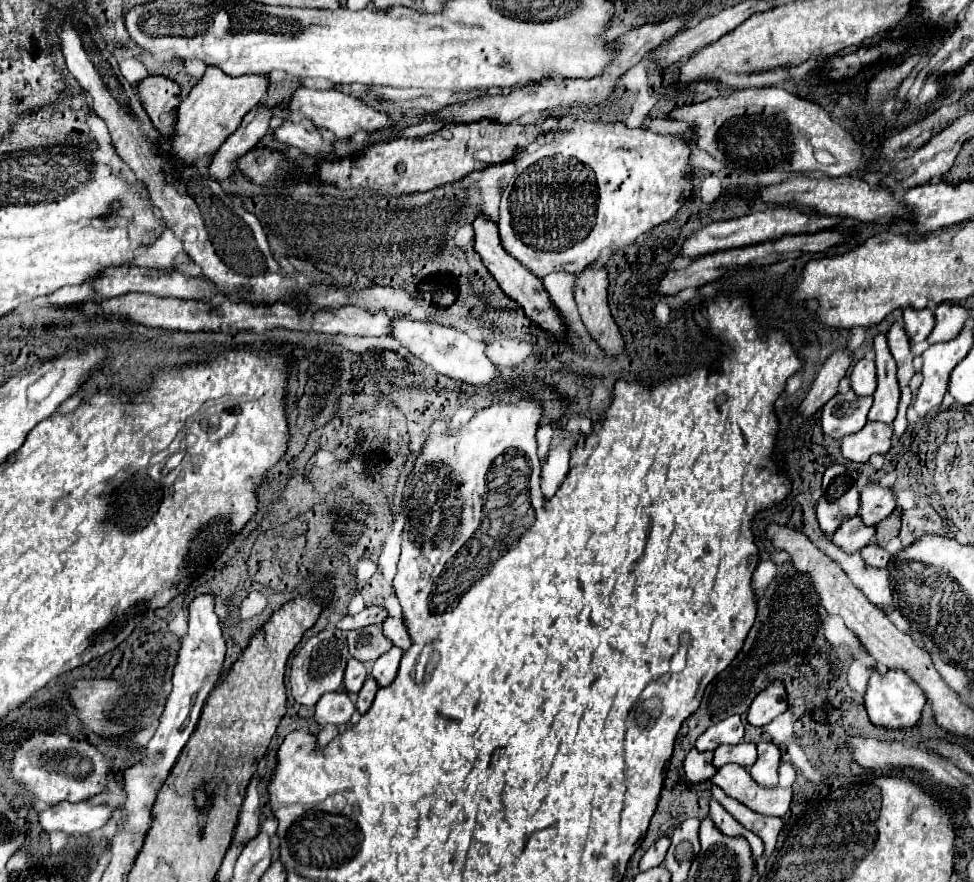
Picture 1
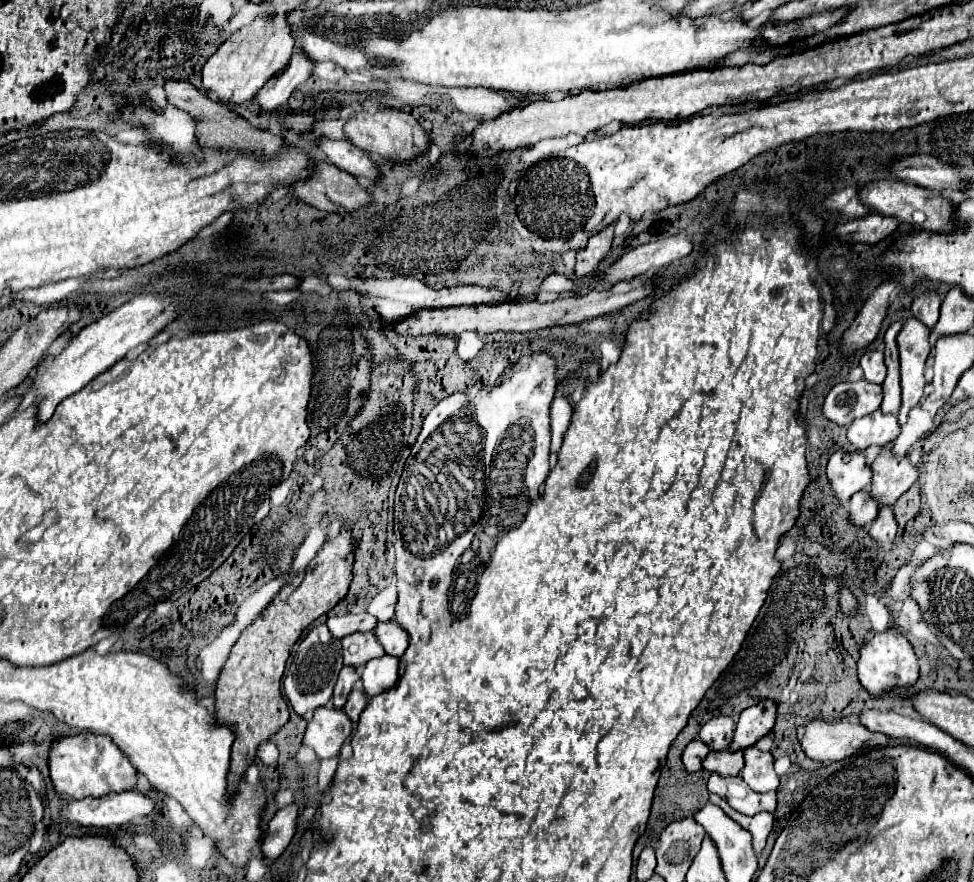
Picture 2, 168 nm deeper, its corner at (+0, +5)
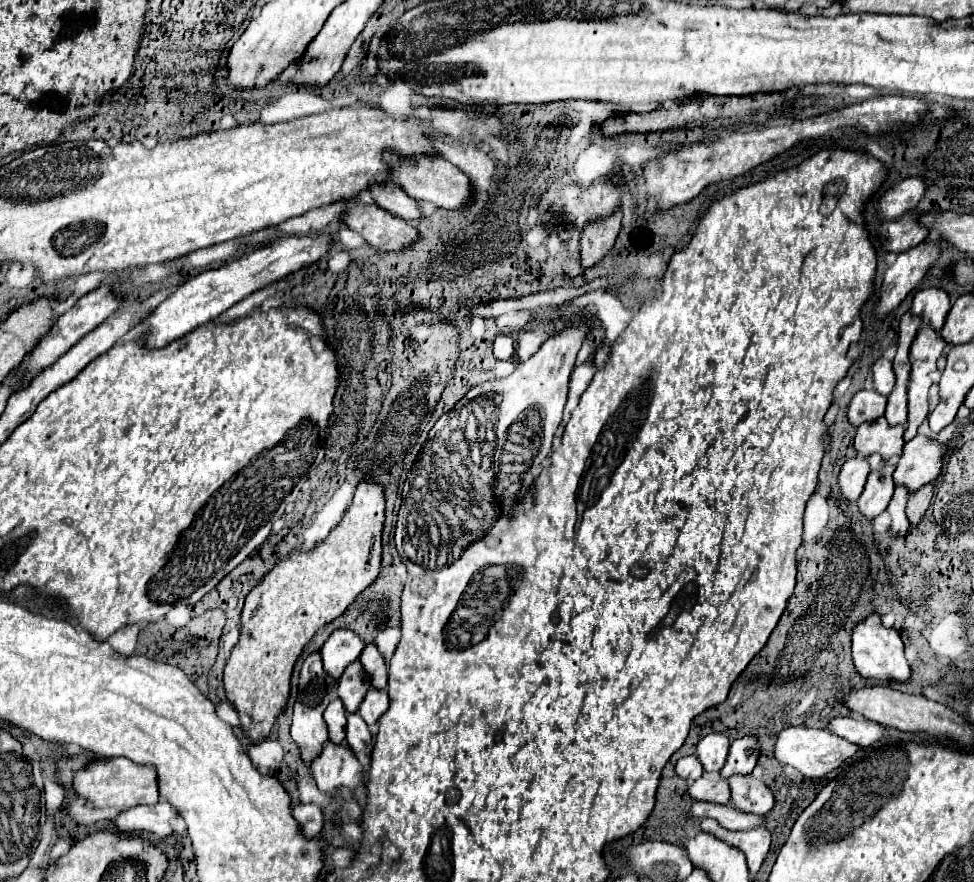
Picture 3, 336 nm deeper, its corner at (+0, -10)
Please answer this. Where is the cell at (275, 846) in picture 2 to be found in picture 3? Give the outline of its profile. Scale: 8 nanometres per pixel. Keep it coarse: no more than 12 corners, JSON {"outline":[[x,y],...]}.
{"outline":[[300,804],[292,810],[302,836],[322,830],[320,806]]}

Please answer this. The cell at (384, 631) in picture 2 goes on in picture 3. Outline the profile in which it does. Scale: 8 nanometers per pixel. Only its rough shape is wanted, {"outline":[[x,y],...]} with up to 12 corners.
{"outline":[[376,644],[362,650],[362,668],[374,688],[386,688],[388,666]]}

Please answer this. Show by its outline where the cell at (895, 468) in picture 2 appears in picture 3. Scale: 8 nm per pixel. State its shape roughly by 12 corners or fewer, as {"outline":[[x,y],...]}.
{"outline":[[906,442],[892,476],[908,494],[940,474],[944,444]]}

